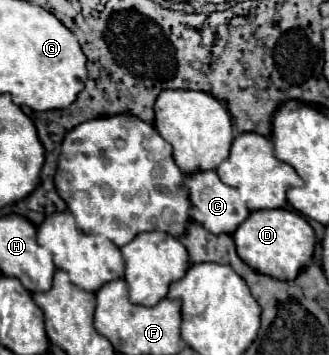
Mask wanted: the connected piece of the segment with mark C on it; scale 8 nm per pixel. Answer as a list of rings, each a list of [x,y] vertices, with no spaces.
[[[199,171],[195,175],[187,175],[185,187],[189,189],[189,199],[193,203],[191,219],[201,223],[211,233],[229,233],[231,235],[249,217],[249,209],[241,201],[239,191],[235,187],[221,183],[221,179],[217,177],[215,171]]]

